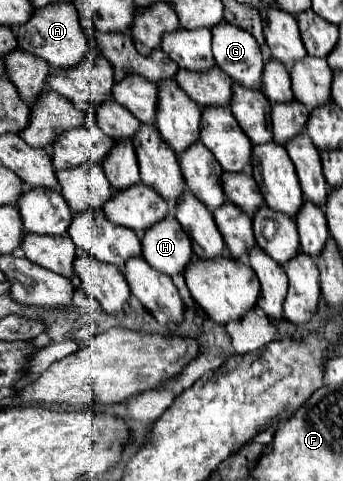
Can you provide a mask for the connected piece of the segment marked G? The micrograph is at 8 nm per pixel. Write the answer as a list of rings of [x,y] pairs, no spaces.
[[[221,21],[221,27],[213,27],[211,33],[215,63],[241,85],[249,89],[259,89],[263,57],[253,35],[225,21]]]

